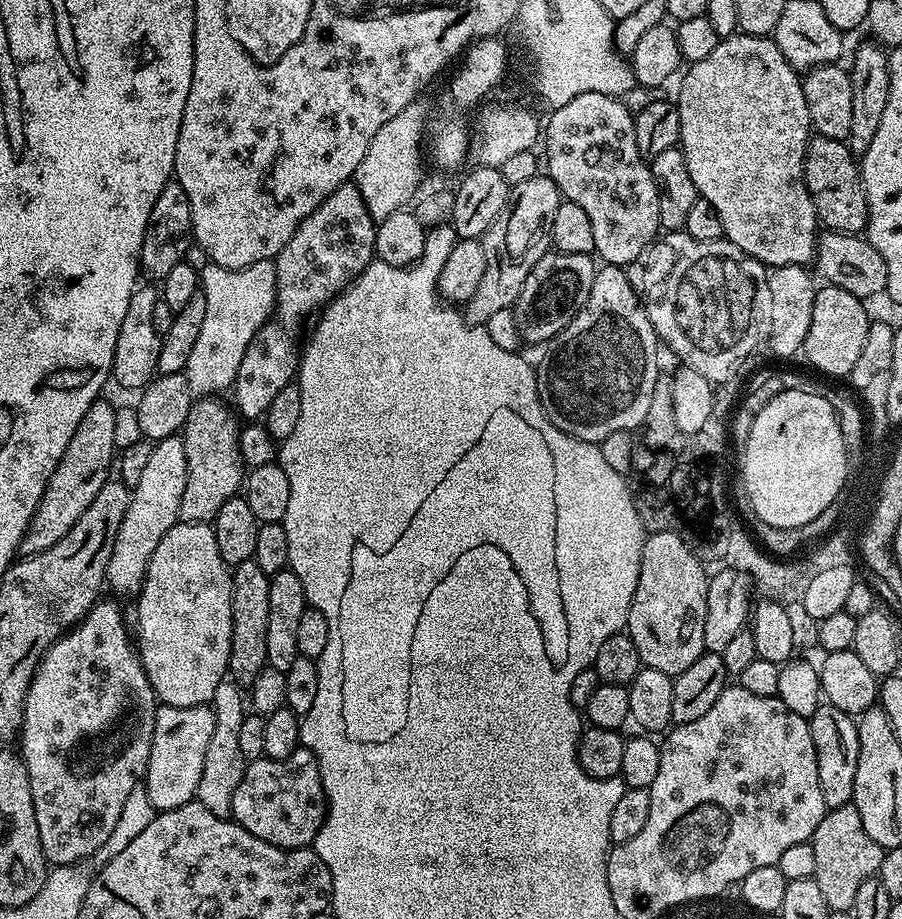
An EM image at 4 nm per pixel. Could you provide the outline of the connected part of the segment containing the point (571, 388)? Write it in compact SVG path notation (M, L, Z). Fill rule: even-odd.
M604 264L597 271L590 298L565 328L543 345L540 364L535 365L536 385L544 413L566 434L579 440L599 442L616 430L630 428L646 418L656 380L662 376L660 356L656 353L658 337L644 311L641 297L632 289L632 280L623 267Z

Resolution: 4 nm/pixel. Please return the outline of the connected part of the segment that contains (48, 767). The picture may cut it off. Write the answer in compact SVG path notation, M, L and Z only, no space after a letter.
M107 598L101 599L88 611L83 620L74 628L69 628L64 635L59 636L46 650L36 668L34 678L30 682L30 690L26 694L24 703L24 721L20 727L18 737L18 755L24 760L24 765L30 778L30 794L34 798L34 818L38 818L38 838L42 838L44 859L49 865L79 864L87 861L114 834L114 826L118 826L118 818L122 814L122 806L134 790L143 781L145 772L148 771L150 746L154 738L154 718L158 701L150 682L146 678L146 670L142 666L138 655L137 645L128 637L128 628L124 625L124 616L116 604L111 604Z

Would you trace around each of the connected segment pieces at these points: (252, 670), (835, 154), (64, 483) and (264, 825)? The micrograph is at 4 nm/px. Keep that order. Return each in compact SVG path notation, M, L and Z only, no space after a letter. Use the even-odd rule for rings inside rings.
M254 559L235 565L232 574L232 637L228 676L237 685L250 686L267 665L266 618L270 610L270 577Z
M813 135L804 159L804 181L812 195L819 223L833 232L860 234L868 222L868 203L860 183L857 157L844 140Z
M107 398L95 400L90 410L86 410L82 422L78 422L78 430L74 430L74 438L70 438L70 446L66 446L62 462L58 462L54 474L50 474L38 510L22 538L20 552L24 556L36 556L54 546L54 542L62 542L70 526L74 526L82 514L86 514L90 502L98 498L98 490L102 490L104 483L113 475L112 459L118 455L114 442L116 409L117 405L111 404Z
M299 747L285 760L248 760L242 782L234 790L231 819L250 834L282 849L311 845L324 821L324 787L314 754Z

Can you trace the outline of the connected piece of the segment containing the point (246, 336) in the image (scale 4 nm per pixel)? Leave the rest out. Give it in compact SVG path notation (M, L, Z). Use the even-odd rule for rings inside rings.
M273 261L254 262L245 268L223 268L217 264L205 263L205 268L199 269L200 288L206 298L206 319L202 321L202 330L198 333L198 342L194 342L194 351L190 353L190 362L183 374L188 379L188 385L193 397L208 398L219 388L231 389L232 378L238 370L238 362L242 362L242 354L246 346L254 338L259 328L268 323L276 307L276 265Z

